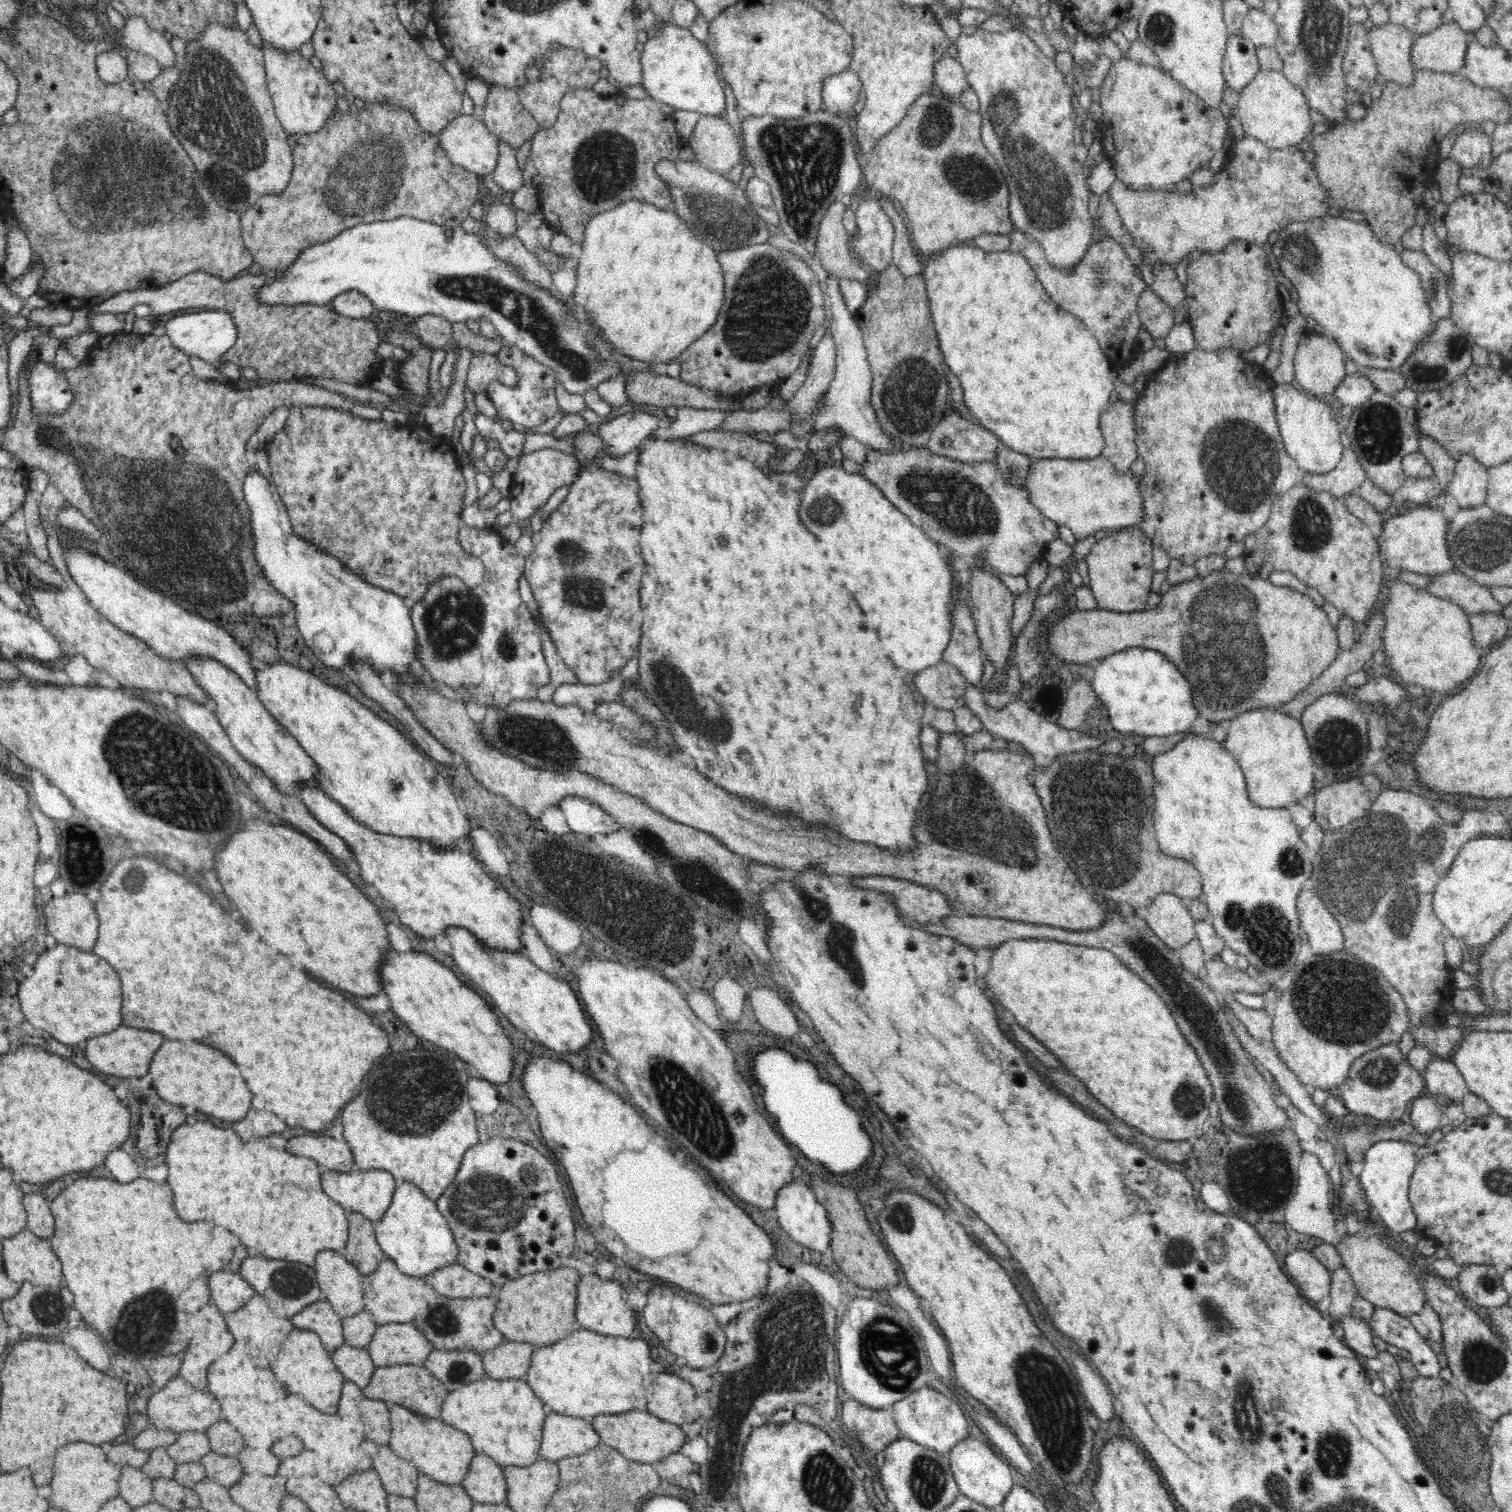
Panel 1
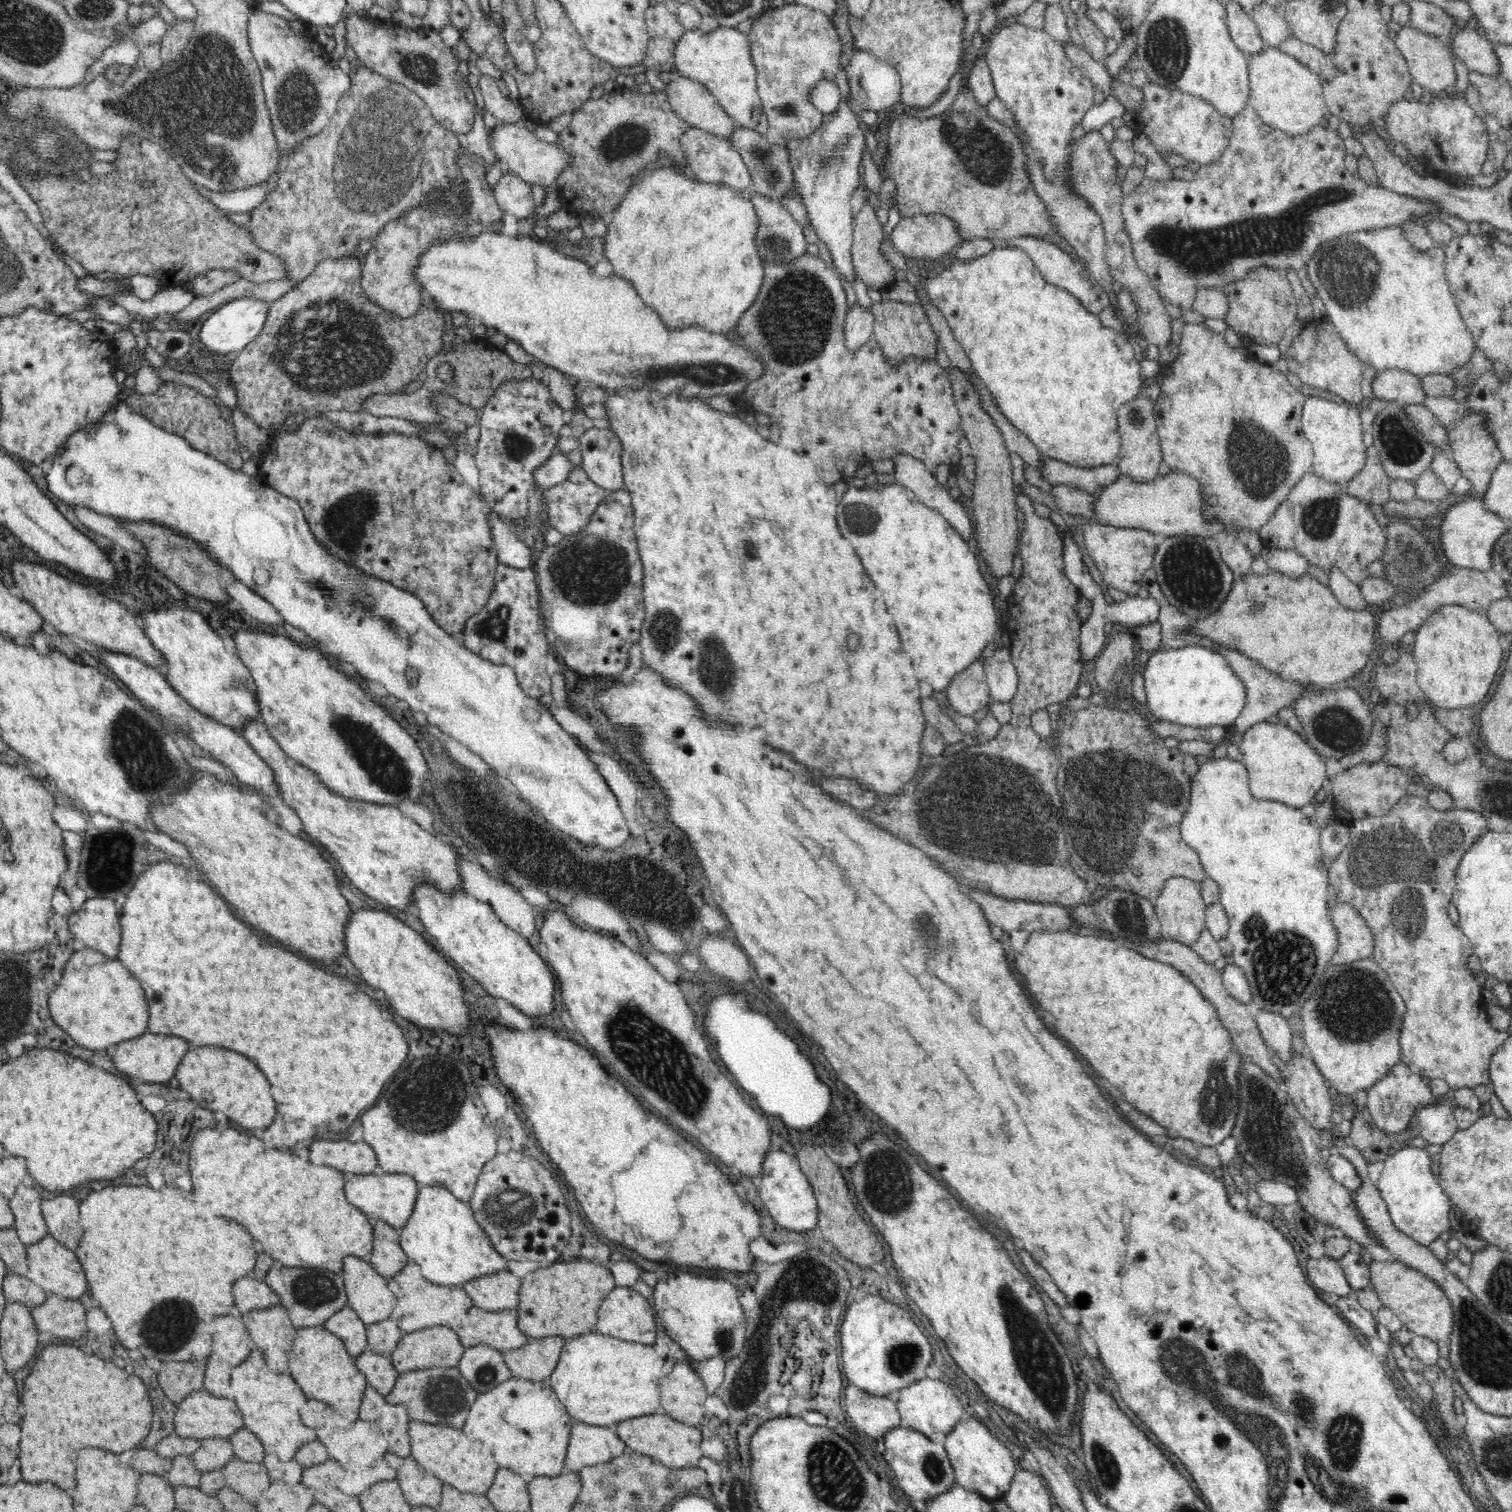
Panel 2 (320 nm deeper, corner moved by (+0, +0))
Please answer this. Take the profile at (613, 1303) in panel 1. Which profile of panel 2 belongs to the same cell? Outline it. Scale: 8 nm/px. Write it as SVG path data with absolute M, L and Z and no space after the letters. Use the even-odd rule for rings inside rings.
M615 1288L601 1301L597 1311L594 1331L628 1342L655 1346L656 1317L655 1312L646 1298L630 1288Z

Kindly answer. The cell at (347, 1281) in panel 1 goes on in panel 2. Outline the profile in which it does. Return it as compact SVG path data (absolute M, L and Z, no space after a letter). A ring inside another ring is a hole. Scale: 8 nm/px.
M346 1256L342 1266L342 1279L344 1279L344 1289L348 1295L348 1306L352 1307L364 1324L374 1324L392 1318L394 1306L396 1306L396 1296L388 1289L388 1278L378 1274L372 1263L367 1259L354 1256Z

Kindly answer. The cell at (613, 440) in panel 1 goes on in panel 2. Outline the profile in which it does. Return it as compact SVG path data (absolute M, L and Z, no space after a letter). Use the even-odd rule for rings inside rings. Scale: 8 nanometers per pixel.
M588 429L576 441L588 478L607 492L623 489L621 442L611 429Z

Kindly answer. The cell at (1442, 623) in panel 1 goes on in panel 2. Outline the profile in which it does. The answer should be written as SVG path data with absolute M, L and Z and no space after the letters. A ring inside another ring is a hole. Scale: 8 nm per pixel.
M1461 605L1442 606L1442 609L1431 615L1416 632L1416 641L1409 648L1417 663L1416 684L1422 694L1427 695L1427 700L1444 709L1459 707L1471 709L1472 706L1476 706L1488 698L1492 684L1498 678L1503 652L1499 631L1486 616Z

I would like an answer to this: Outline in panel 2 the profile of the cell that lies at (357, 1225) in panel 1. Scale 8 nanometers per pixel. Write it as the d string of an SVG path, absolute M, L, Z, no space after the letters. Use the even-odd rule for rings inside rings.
M372 1220L372 1252L368 1261L378 1274L388 1279L396 1276L410 1261L400 1247L399 1230L382 1220Z

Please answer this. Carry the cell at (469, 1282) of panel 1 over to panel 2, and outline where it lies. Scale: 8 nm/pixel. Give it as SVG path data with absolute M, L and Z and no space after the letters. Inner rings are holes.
M502 1270L496 1274L478 1276L461 1286L472 1298L474 1306L498 1312L498 1310L518 1308L520 1284L520 1277L509 1270Z

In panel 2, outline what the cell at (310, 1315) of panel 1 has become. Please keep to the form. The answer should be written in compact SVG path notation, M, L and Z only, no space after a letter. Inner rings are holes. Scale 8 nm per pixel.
M346 1306L332 1314L322 1328L334 1333L346 1347L350 1356L360 1356L362 1352L368 1350L368 1339L366 1339L366 1324L358 1317L358 1313Z

